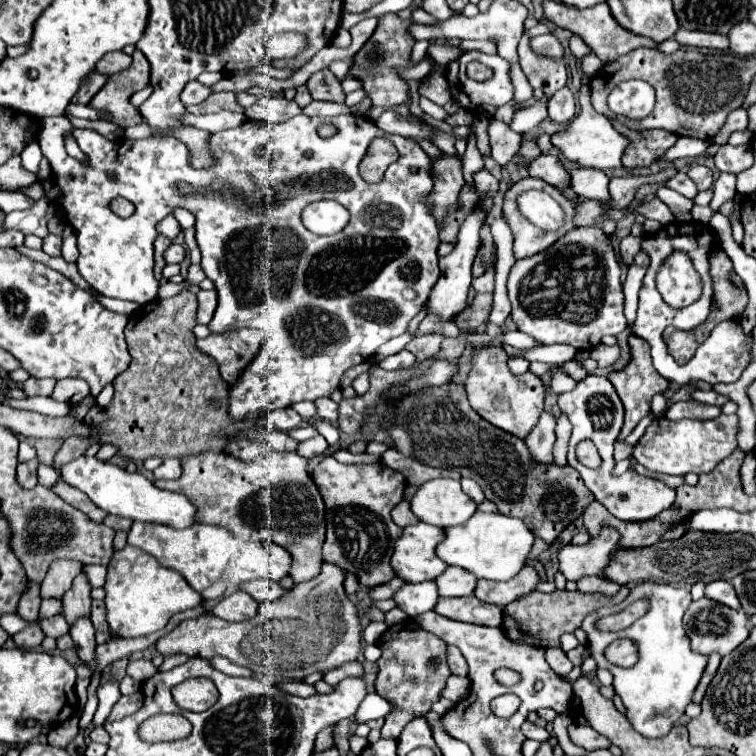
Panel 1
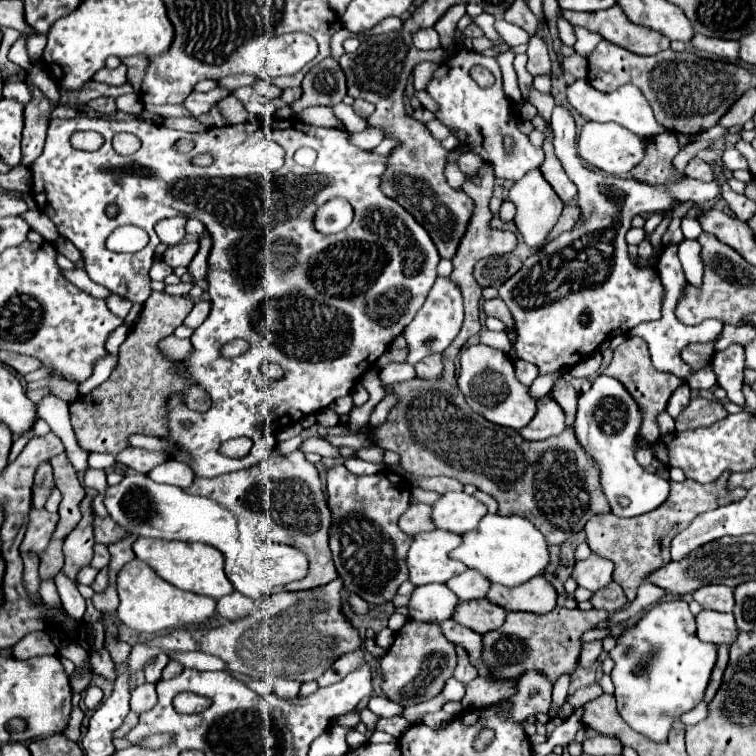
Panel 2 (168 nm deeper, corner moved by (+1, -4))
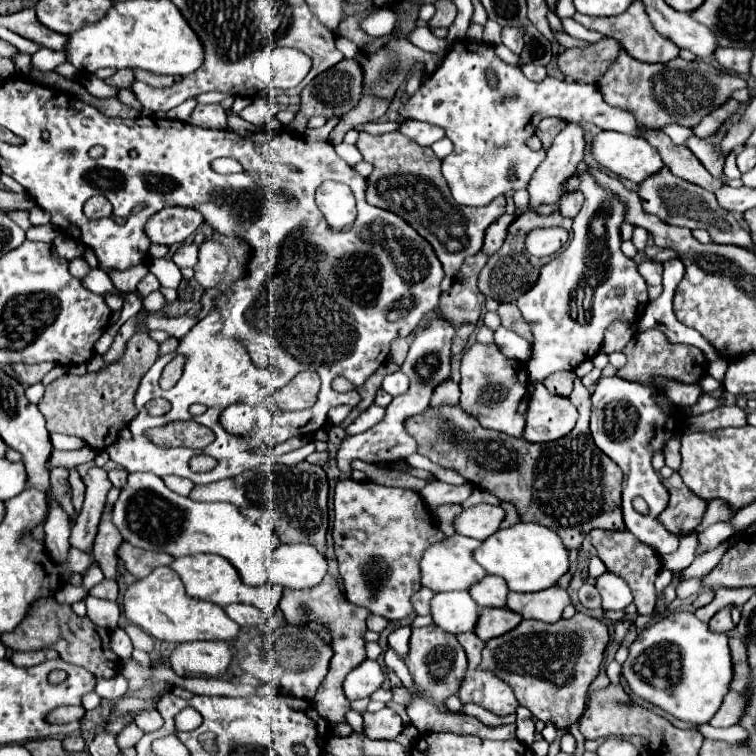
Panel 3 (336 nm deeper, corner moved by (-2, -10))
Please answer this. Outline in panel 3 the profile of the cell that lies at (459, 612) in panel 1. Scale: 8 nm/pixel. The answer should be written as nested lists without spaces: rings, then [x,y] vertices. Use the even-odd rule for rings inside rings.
[[[485,608],[477,622],[475,634],[487,642],[491,638],[503,636],[505,632],[513,630],[515,626],[521,624],[521,620],[523,620],[521,614],[517,614],[509,608]]]

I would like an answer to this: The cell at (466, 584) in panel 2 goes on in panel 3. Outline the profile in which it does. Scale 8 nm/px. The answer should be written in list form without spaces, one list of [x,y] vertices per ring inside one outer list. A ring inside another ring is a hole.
[[[485,576],[479,584],[475,584],[469,594],[473,594],[473,600],[481,606],[495,606],[495,608],[503,608],[507,604],[507,594],[509,588],[505,586],[505,580],[501,576]]]

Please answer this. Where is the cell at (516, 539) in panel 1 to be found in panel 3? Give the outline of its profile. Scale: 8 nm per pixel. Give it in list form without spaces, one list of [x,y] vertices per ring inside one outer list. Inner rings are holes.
[[[519,522],[511,528],[497,530],[475,550],[475,560],[489,574],[505,578],[513,592],[539,592],[551,588],[569,570],[569,552],[559,534],[533,522]]]

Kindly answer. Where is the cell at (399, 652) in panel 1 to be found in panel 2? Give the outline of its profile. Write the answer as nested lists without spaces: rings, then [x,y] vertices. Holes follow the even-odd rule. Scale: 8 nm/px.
[[[408,620],[402,630],[396,632],[394,644],[380,658],[382,668],[382,692],[400,704],[416,704],[434,698],[440,694],[444,682],[452,676],[456,668],[456,652],[454,644],[444,638],[438,624],[426,624]]]

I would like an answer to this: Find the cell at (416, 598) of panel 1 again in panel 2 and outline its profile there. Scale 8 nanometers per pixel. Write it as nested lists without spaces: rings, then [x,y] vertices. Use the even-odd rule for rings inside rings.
[[[424,584],[412,592],[408,612],[412,620],[442,622],[452,618],[456,604],[458,598],[446,588],[446,584]]]

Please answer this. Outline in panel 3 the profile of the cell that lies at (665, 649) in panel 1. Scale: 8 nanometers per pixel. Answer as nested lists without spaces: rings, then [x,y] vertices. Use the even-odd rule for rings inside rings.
[[[673,612],[667,618],[655,622],[653,626],[645,628],[637,640],[629,646],[629,658],[623,664],[623,676],[633,694],[641,696],[643,700],[663,708],[665,712],[673,714],[675,718],[691,724],[705,724],[709,722],[715,712],[719,710],[723,696],[729,692],[729,684],[733,680],[733,662],[727,644],[727,634],[717,634],[709,630],[709,624],[695,618],[691,612]]]

